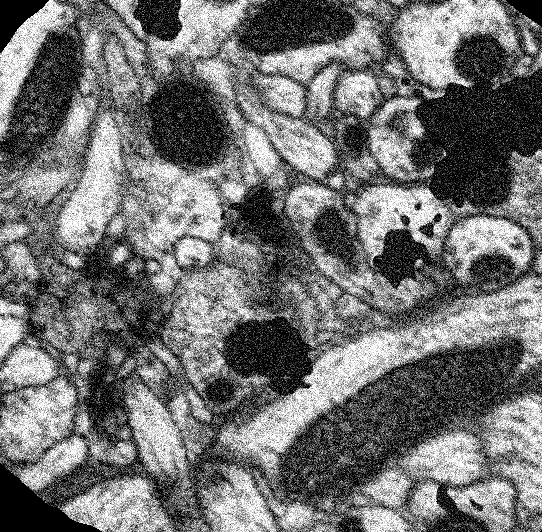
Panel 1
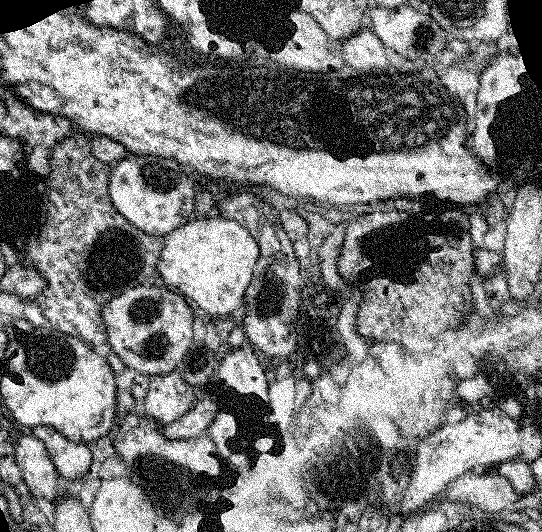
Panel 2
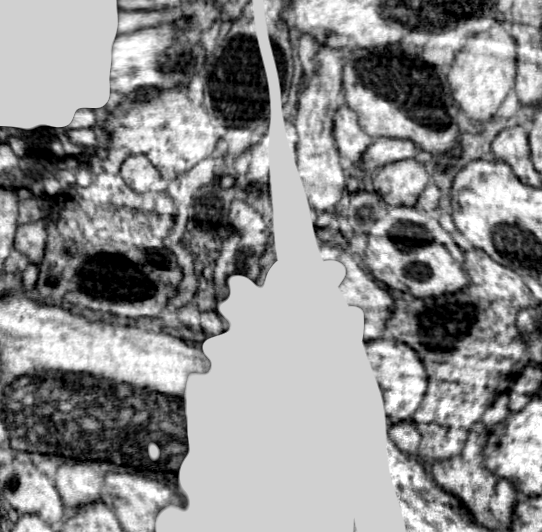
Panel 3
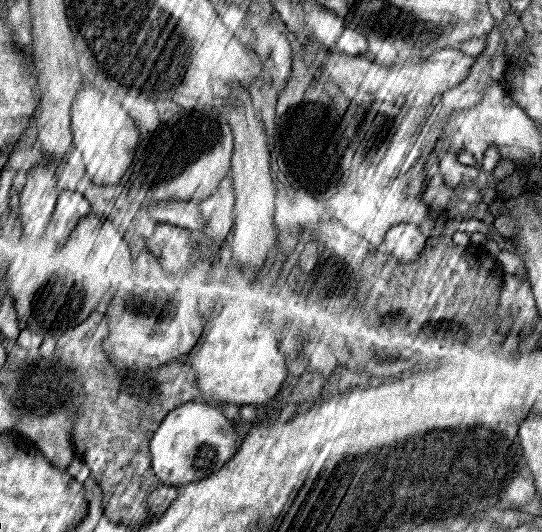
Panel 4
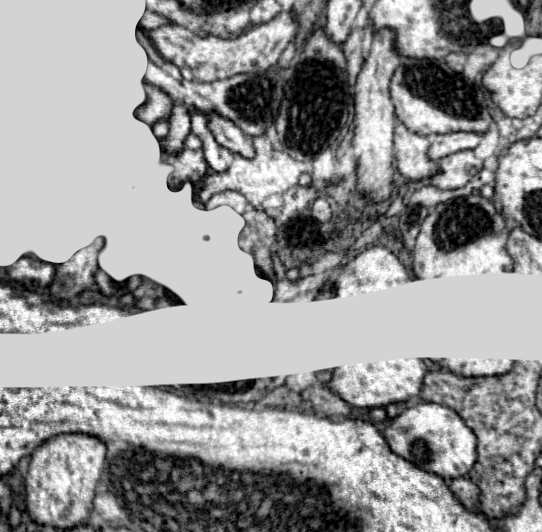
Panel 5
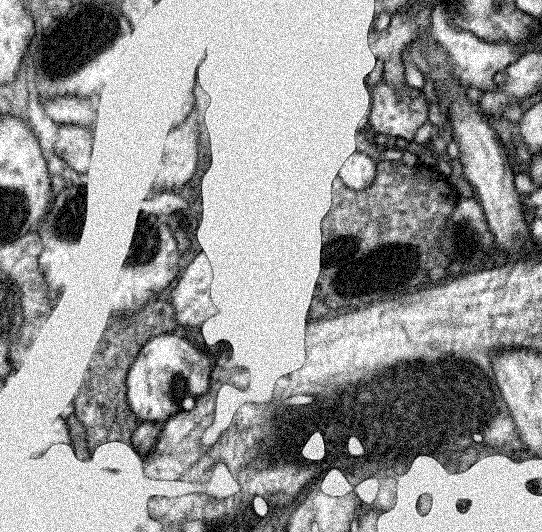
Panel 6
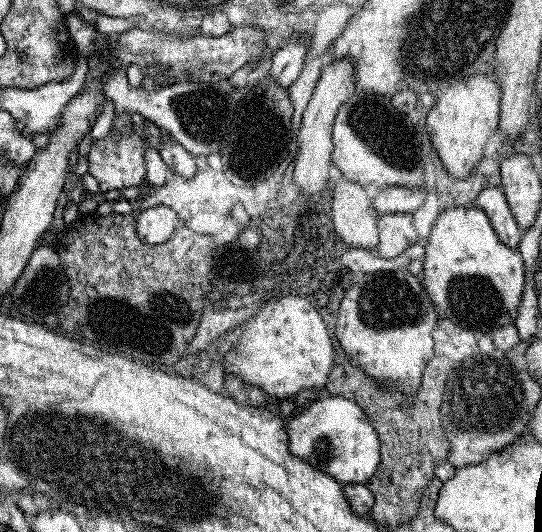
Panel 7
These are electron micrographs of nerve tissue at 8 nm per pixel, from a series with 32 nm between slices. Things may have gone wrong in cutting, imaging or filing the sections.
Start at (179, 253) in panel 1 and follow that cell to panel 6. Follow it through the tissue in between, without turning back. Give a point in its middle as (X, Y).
(356, 171)

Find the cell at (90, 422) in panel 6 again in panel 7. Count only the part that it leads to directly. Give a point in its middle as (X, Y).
(412, 443)

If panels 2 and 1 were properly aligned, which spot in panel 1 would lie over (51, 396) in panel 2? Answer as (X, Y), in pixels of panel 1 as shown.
(455, 26)

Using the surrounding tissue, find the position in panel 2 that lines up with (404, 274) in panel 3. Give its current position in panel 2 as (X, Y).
(156, 303)

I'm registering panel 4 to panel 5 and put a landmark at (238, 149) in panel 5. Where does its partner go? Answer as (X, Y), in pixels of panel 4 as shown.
(388, 179)

